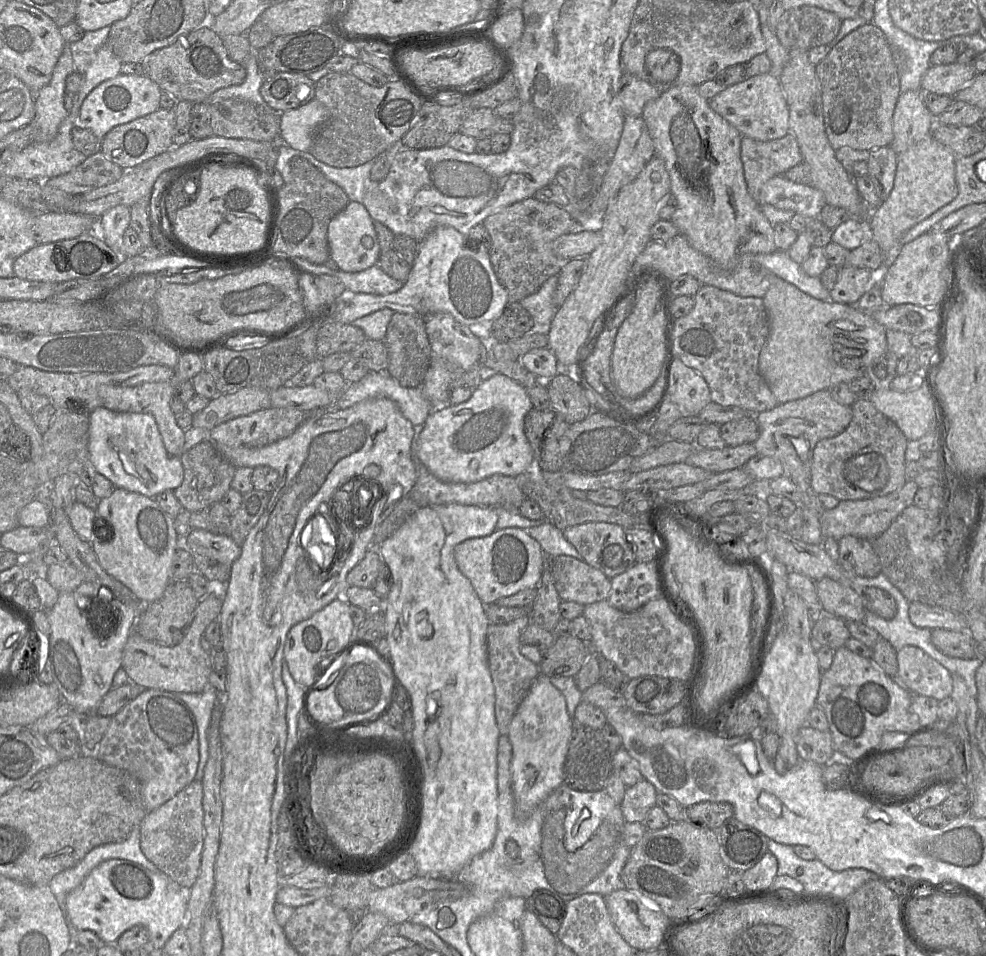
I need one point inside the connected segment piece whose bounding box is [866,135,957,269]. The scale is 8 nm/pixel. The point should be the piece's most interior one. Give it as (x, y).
(924, 182)

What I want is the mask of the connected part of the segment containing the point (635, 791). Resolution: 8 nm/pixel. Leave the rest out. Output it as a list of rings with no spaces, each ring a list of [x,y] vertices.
[[[645,779],[627,787],[620,805],[625,821],[643,823],[647,813],[656,805],[656,795],[655,787]]]

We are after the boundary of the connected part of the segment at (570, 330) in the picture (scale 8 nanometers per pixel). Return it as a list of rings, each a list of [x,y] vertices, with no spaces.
[[[654,155],[639,175],[629,184],[620,189],[613,202],[608,206],[600,221],[590,222],[590,229],[598,229],[601,233],[601,243],[586,257],[586,267],[581,278],[552,320],[548,330],[548,348],[563,365],[579,364],[579,353],[586,343],[589,333],[595,323],[611,310],[624,292],[632,266],[638,255],[651,240],[651,228],[660,219],[658,210],[663,198],[670,193],[670,177],[664,161]]]

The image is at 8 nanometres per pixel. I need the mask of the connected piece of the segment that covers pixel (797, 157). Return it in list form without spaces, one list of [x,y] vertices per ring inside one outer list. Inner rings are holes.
[[[788,132],[784,137],[770,141],[743,136],[741,160],[748,191],[758,201],[766,181],[784,175],[787,170],[803,162],[803,157],[796,137]]]

